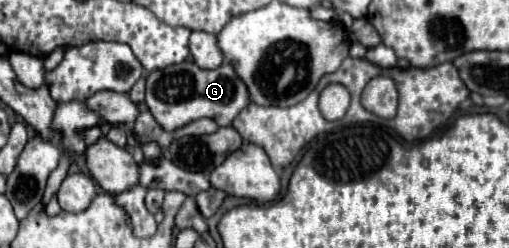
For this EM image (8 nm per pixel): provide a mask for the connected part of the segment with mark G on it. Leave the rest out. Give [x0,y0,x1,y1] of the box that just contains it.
[145,61,249,131]

